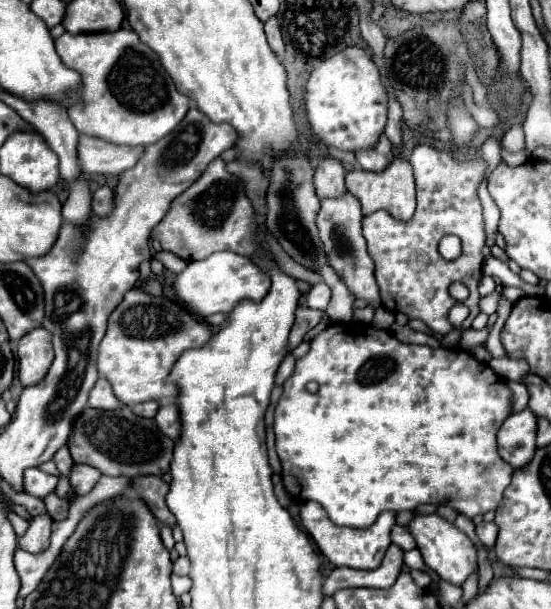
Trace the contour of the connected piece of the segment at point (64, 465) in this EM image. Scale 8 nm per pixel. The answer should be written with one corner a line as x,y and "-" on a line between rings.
64,445
64,447
60,447
58,451
56,451
56,455
54,455
54,463
56,463
56,467
60,469
60,473
64,475
64,477
68,477
70,475
70,467
72,467
72,459
70,459
70,451
68,451
68,447

